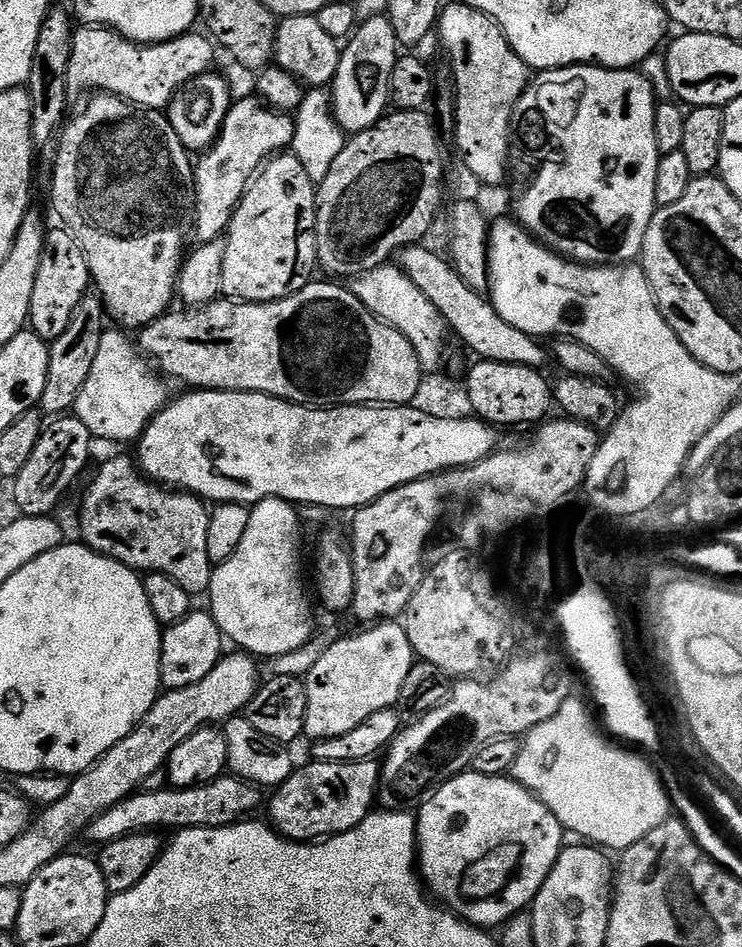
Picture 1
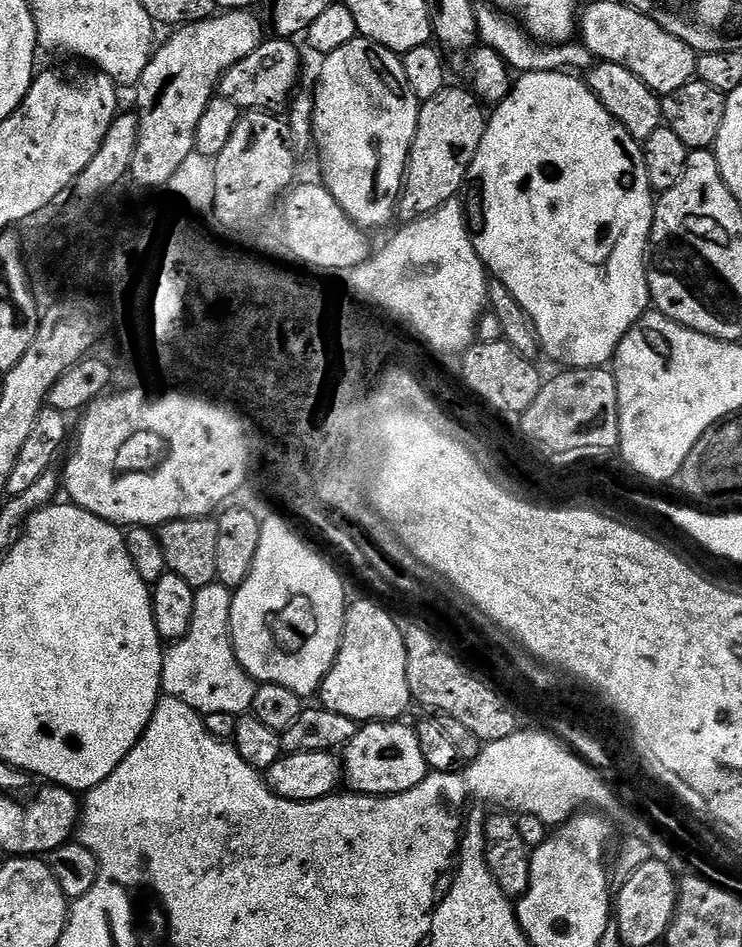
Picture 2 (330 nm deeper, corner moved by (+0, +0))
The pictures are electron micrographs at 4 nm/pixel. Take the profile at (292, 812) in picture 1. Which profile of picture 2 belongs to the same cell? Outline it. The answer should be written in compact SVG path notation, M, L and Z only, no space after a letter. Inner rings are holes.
M368 722L357 727L354 738L342 749L344 765L343 783L348 784L347 791L357 796L397 796L406 790L414 790L427 776L430 770L426 766L426 757L422 754L422 746L418 742L415 727L405 722Z

